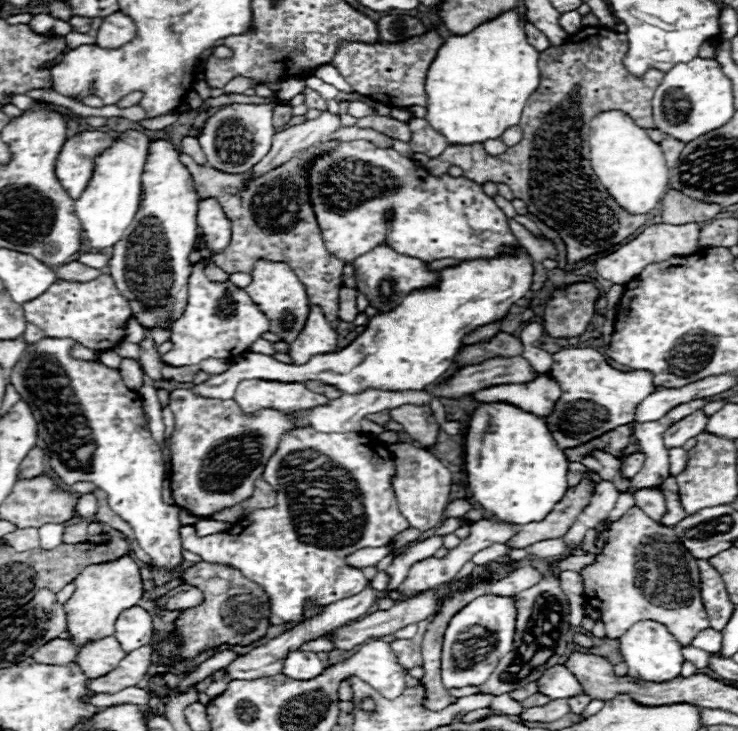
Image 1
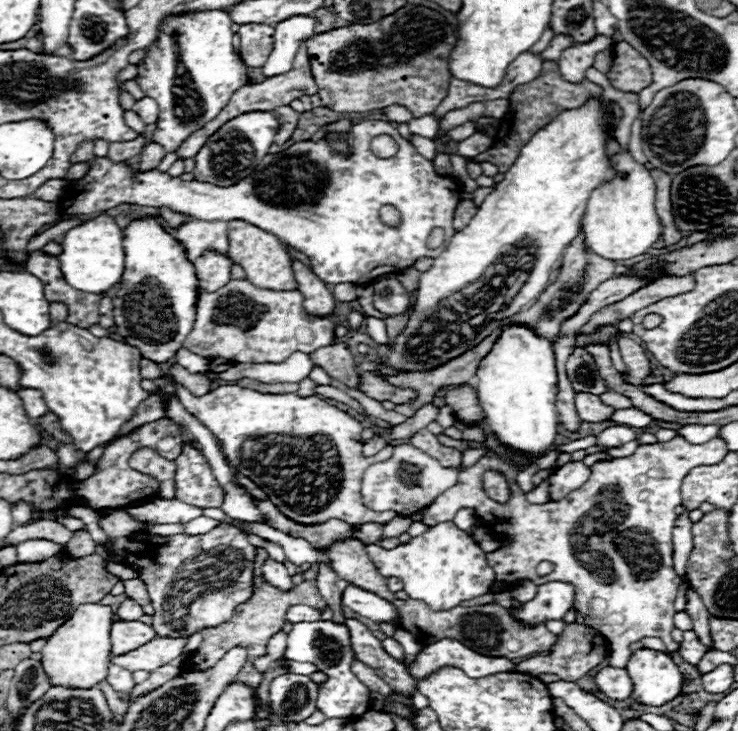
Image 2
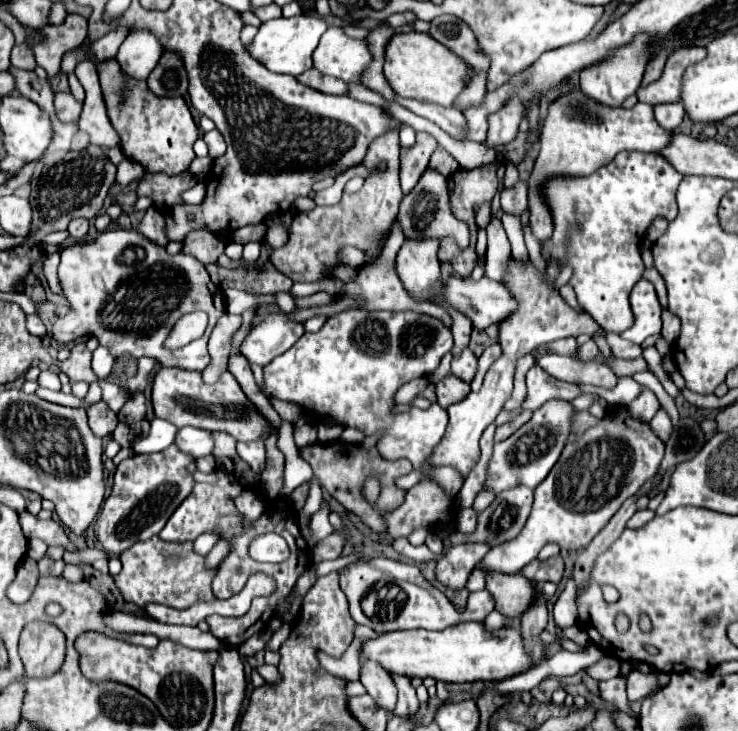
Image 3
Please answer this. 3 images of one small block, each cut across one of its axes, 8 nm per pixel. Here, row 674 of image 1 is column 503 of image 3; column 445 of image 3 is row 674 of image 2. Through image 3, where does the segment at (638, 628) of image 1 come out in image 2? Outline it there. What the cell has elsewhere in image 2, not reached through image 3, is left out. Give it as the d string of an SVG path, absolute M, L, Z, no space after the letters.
M636 650L628 660L632 678L632 700L646 706L664 706L682 692L682 674L670 654L656 650Z

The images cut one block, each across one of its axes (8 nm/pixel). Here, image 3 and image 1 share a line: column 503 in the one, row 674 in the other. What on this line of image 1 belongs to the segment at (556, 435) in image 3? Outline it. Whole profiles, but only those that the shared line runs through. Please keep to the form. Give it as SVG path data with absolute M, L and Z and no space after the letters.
M494 594L472 600L464 610L456 612L446 628L442 644L442 684L444 688L478 686L488 680L500 658L512 650L516 632L516 600L494 600Z

